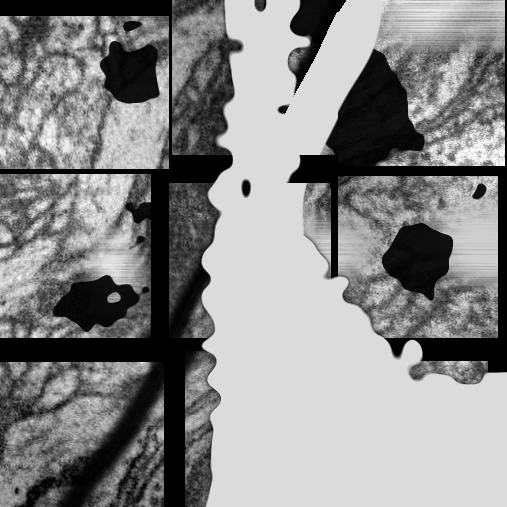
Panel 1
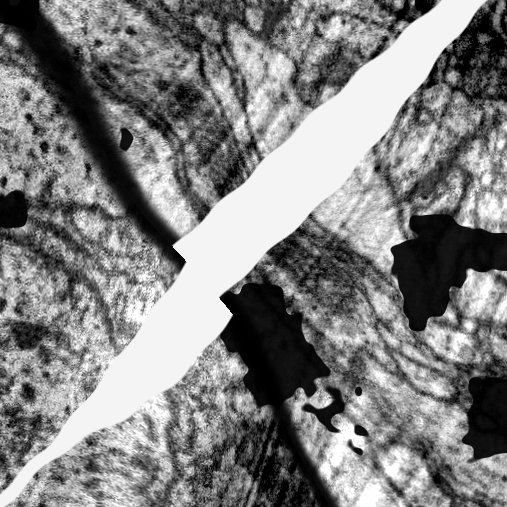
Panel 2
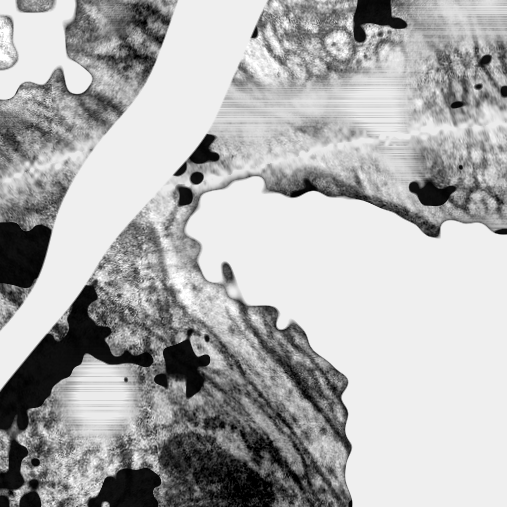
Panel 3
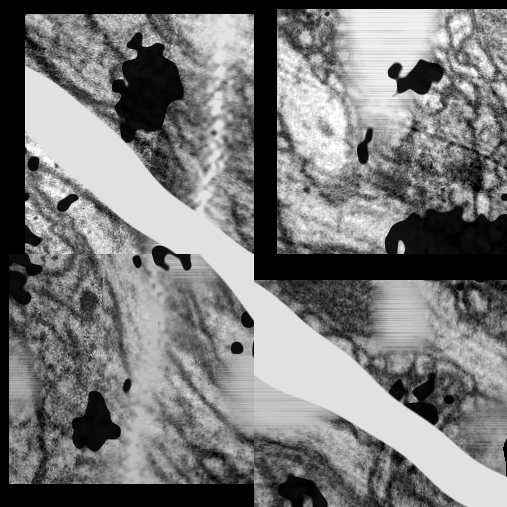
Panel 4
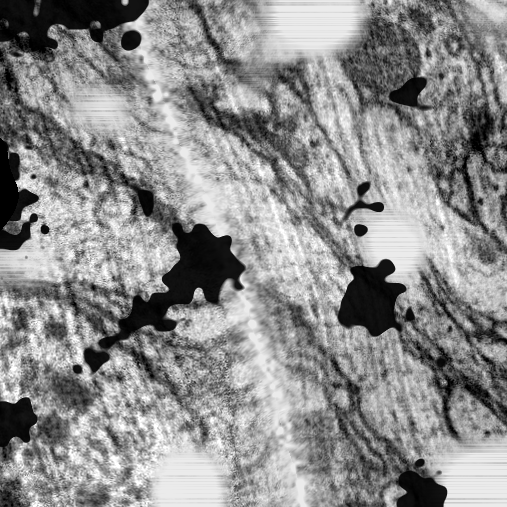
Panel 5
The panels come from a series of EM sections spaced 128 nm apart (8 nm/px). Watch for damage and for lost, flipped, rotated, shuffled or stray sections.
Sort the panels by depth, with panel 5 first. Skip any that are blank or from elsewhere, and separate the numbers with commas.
5, 2, 1, 4, 3

